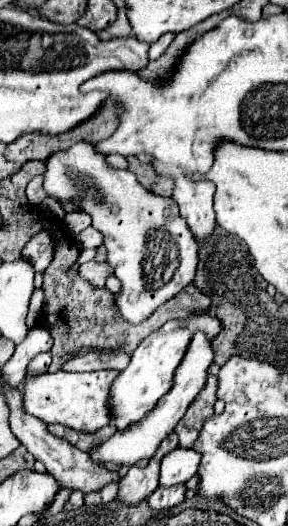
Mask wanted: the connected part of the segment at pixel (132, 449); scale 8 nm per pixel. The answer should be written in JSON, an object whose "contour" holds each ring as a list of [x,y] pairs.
{"contour":[[[195,333],[183,363],[179,365],[179,369],[175,373],[173,389],[161,399],[161,403],[157,403],[157,407],[153,407],[153,411],[149,411],[149,415],[145,415],[145,419],[141,419],[139,423],[131,423],[125,431],[115,431],[115,435],[111,435],[111,439],[107,439],[105,443],[99,443],[93,451],[89,451],[89,457],[97,463],[115,463],[121,467],[123,465],[131,467],[131,465],[139,463],[141,459],[151,459],[155,455],[157,447],[161,445],[161,441],[173,433],[179,419],[185,415],[187,407],[191,405],[191,401],[203,389],[205,379],[207,379],[207,367],[211,365],[211,361],[213,361],[211,343],[207,341],[207,337],[203,333]]]}

